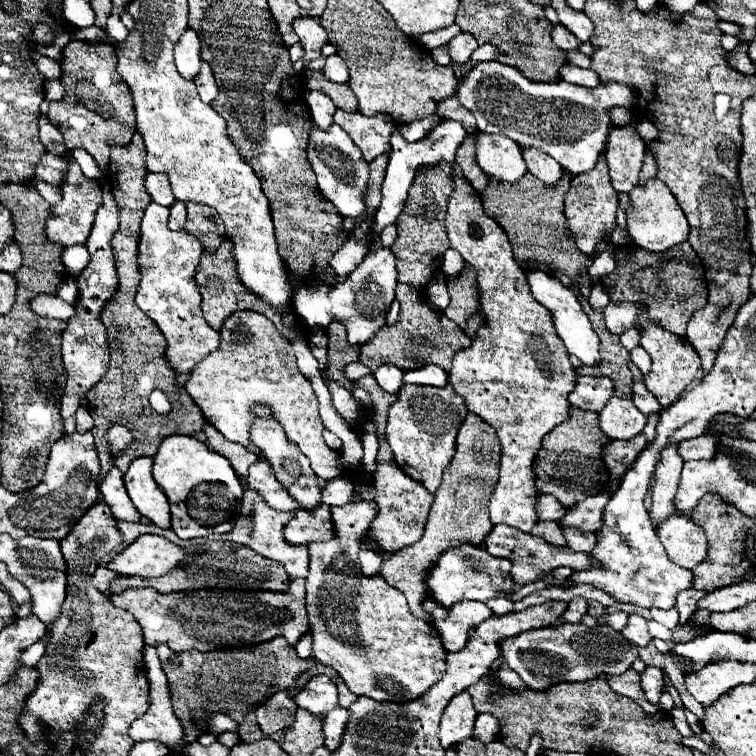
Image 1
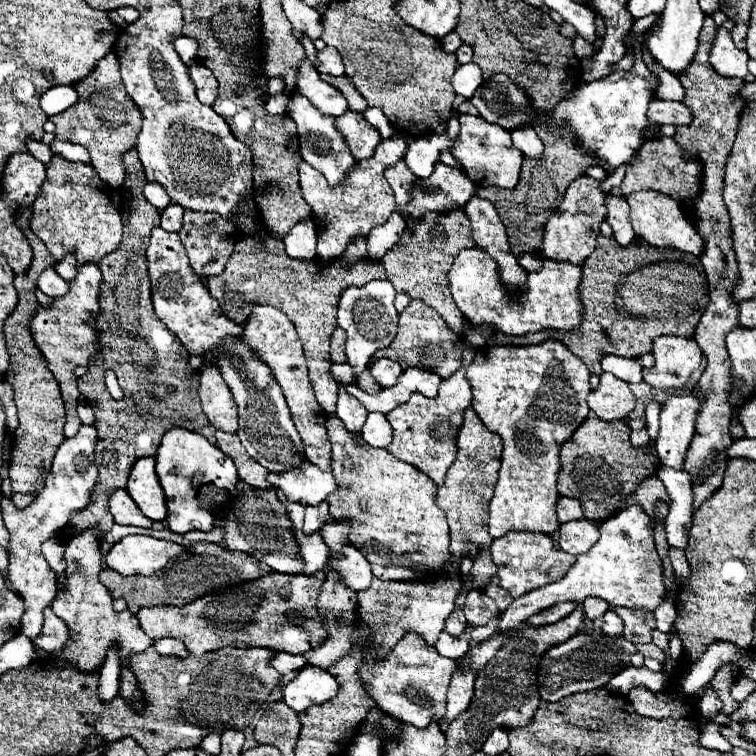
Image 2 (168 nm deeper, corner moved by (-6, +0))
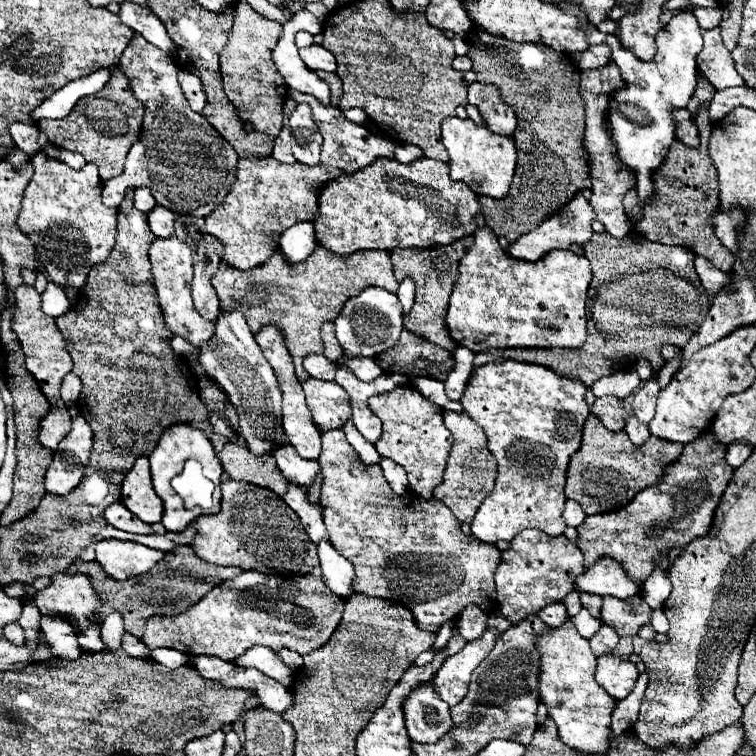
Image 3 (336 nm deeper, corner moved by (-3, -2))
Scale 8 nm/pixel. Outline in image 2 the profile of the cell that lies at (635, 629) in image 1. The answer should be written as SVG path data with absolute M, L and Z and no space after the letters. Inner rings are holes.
M612 607L618 617L624 621L624 637L638 643L650 643L654 631L654 615L642 609L626 609L626 607Z

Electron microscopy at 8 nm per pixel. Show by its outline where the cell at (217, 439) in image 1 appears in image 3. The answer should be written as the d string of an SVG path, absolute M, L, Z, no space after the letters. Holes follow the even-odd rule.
M225 443L225 447L219 451L219 459L225 473L229 473L229 477L235 481L253 483L271 489L277 495L283 495L283 491L287 491L287 481L283 479L283 475L279 475L275 459L271 457L259 459L247 455L241 443Z

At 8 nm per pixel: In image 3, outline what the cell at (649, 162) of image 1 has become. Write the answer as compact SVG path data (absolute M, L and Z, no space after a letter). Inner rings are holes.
M705 107L699 109L697 121L701 145L693 149L683 145L681 141L673 141L663 165L651 175L653 197L645 203L643 219L635 223L635 227L655 243L689 247L693 253L707 257L719 271L729 275L733 269L733 253L717 239L713 227L713 215L719 209L719 185L715 165L711 163L707 151L711 137L711 119Z

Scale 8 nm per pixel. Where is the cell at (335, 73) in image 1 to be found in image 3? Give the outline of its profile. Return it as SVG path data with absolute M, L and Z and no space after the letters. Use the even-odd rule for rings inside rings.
M311 45L307 49L301 49L299 51L301 59L305 61L305 65L313 71L335 71L337 69L337 61L335 61L335 55L331 51L327 51L325 47L321 45Z

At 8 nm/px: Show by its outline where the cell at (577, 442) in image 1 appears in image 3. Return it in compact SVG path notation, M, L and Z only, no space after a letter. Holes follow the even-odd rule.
M589 415L583 427L581 447L567 467L565 497L577 501L587 515L615 511L627 505L639 493L639 489L655 485L663 469L673 463L681 451L681 443L665 441L655 435L651 435L643 447L635 447L627 439L625 429L609 431L595 415Z

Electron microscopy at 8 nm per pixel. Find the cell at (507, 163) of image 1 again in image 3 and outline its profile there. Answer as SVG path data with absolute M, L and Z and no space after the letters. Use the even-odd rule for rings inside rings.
M451 117L443 121L441 137L443 137L443 145L449 151L451 179L467 183L471 191L475 191L477 195L489 195L501 199L509 193L515 173L515 159L517 159L511 137L497 135L489 127L477 127L471 119L459 119L459 117Z

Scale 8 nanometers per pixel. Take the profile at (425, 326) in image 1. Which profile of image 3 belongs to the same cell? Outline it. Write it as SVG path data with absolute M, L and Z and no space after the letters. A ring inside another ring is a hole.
M403 329L399 341L383 351L383 355L377 357L377 363L383 371L401 373L405 377L409 375L409 379L423 375L445 381L453 367L453 353Z

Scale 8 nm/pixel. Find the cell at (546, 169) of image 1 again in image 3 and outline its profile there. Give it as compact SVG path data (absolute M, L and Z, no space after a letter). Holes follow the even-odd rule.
M473 83L469 87L469 103L477 105L483 111L485 125L505 137L513 137L517 129L517 119L511 107L503 103L495 87L483 85L483 83Z

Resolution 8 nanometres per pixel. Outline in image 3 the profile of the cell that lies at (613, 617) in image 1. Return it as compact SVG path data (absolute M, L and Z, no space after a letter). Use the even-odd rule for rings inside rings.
M603 623L601 629L591 637L591 649L593 649L595 657L601 657L601 655L611 653L615 649L617 641L619 641L619 635L615 633L615 629Z

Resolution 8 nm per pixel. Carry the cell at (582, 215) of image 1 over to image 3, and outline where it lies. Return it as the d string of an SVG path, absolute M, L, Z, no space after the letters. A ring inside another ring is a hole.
M577 193L561 211L557 211L555 215L551 215L547 221L543 221L537 229L529 231L527 235L523 235L519 241L515 241L511 247L509 247L509 253L515 257L515 259L523 259L523 261L539 261L543 259L549 251L555 251L555 249L569 249L571 245L587 245L591 241L591 235L593 235L593 229L591 229L591 223L595 221L595 211L593 207L589 205L589 201L583 197L583 193Z

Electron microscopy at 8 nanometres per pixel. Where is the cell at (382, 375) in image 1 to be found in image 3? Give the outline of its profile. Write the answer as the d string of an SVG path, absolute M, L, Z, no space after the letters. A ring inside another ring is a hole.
M363 357L363 359L339 359L337 361L339 365L347 365L347 367L351 367L353 371L355 371L355 375L361 379L361 381L373 381L373 379L377 379L377 377L381 377L385 371L377 365L377 361L375 359L369 359L369 357Z

